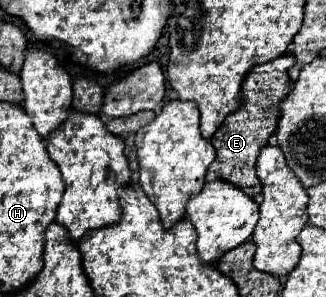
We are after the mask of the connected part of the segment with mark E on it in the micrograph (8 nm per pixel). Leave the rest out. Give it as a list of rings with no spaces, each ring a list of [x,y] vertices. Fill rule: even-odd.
[[[284,53],[280,59],[272,59],[270,63],[262,63],[252,67],[252,71],[246,75],[242,83],[240,93],[240,107],[230,113],[224,123],[218,127],[218,131],[212,135],[210,143],[216,149],[216,159],[208,167],[206,181],[212,179],[224,179],[240,187],[246,195],[256,197],[260,193],[260,179],[256,177],[256,157],[260,149],[268,143],[268,137],[276,131],[276,123],[280,117],[278,103],[288,95],[290,91],[290,77],[288,69],[294,65],[294,55]]]

